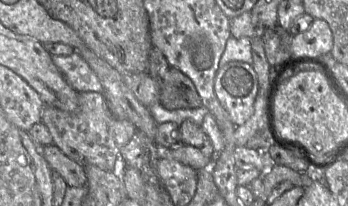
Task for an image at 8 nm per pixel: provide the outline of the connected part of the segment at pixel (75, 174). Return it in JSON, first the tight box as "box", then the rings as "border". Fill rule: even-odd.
{"box":[40,144,88,186],"border":[[[54,144],[40,148],[52,171],[57,172],[68,186],[87,186],[88,178],[84,166],[68,158]]]}

